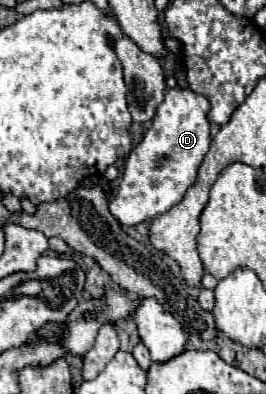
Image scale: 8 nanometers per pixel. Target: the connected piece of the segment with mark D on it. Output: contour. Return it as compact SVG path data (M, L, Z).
M167 89L163 103L157 107L153 125L143 141L129 153L119 183L119 193L109 203L113 217L121 225L137 225L161 213L167 213L181 201L189 185L197 179L199 165L209 151L209 101L189 89Z

